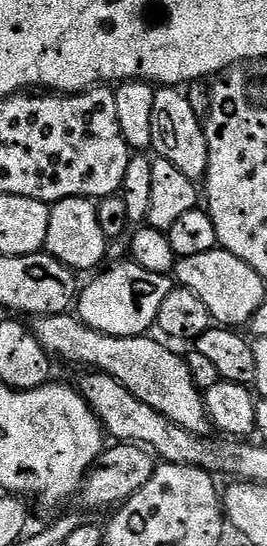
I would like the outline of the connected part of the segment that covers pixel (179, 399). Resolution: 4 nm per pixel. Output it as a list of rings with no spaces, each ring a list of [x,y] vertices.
[[[74,314],[44,316],[33,325],[32,331],[44,350],[51,358],[58,356],[70,364],[82,364],[87,369],[103,372],[116,382],[120,382],[129,392],[136,394],[140,402],[152,406],[171,424],[180,426],[198,436],[206,436],[212,423],[206,413],[206,401],[203,389],[192,382],[185,359],[177,356],[170,348],[161,344],[161,339],[153,340],[153,335],[145,336],[109,336],[92,330]]]

